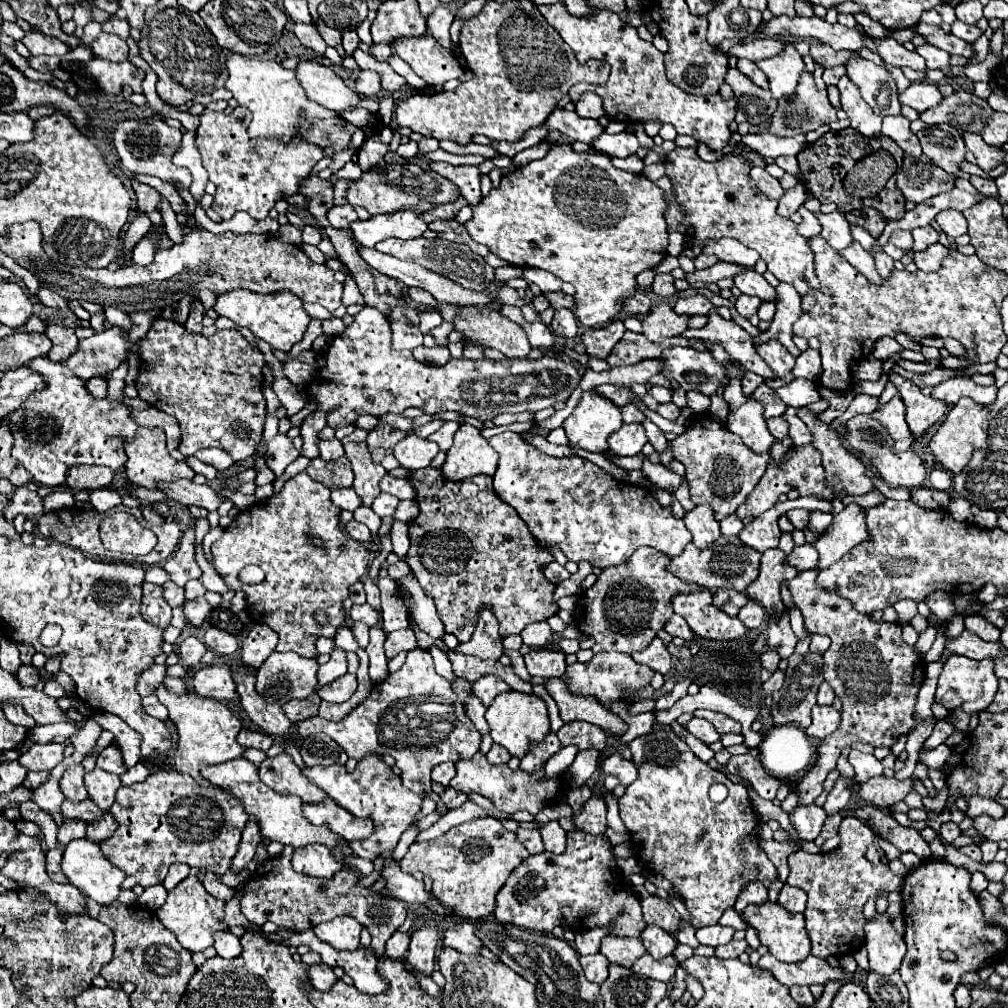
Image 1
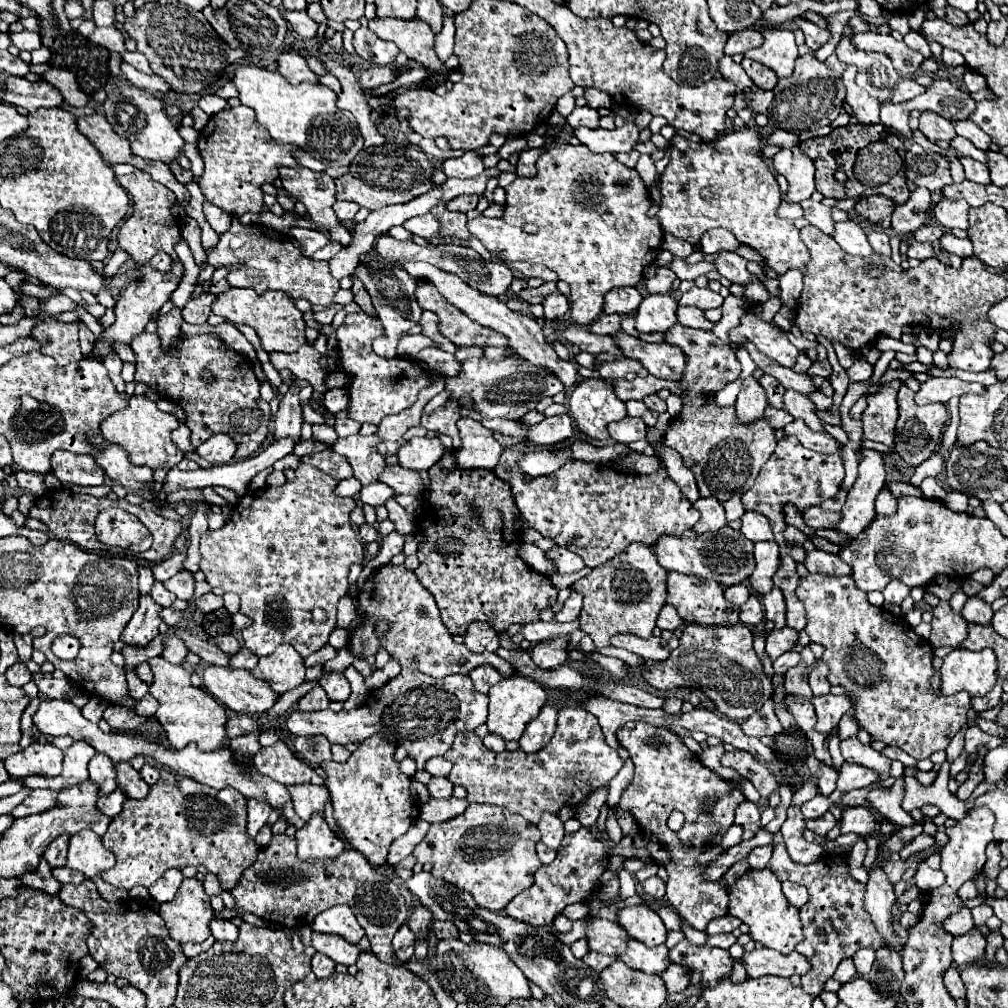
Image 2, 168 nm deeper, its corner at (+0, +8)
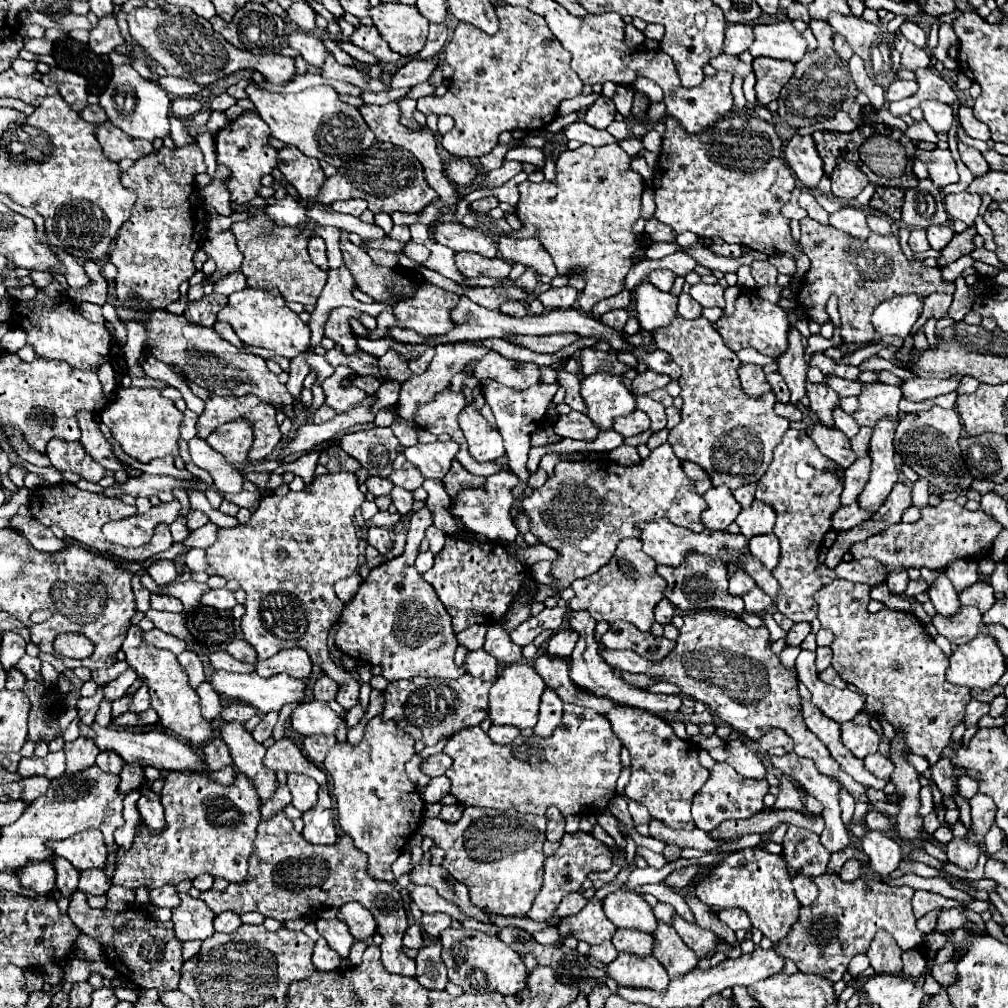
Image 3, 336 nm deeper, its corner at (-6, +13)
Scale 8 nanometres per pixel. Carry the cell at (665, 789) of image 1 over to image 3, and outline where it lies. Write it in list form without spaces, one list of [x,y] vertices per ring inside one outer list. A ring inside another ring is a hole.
[[[614,708],[614,712],[608,712],[606,718],[632,756],[632,776],[624,794],[634,802],[644,804],[652,818],[664,822],[668,828],[694,830],[696,824],[690,816],[692,796],[710,778],[710,770],[698,762],[698,748],[692,742],[680,740],[666,720],[650,712]]]

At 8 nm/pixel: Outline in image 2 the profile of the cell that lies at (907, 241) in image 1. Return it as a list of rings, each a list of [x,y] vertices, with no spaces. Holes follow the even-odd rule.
[[[918,187],[910,199],[902,205],[896,205],[894,213],[892,213],[892,229],[900,235],[900,237],[908,237],[912,235],[916,229],[924,227],[930,223],[928,211],[930,211],[932,203],[930,203],[930,191],[924,187]]]

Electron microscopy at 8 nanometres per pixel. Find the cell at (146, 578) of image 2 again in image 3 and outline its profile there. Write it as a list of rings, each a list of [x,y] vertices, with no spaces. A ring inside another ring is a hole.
[[[134,576],[134,580],[132,580],[132,590],[134,590],[134,596],[136,596],[138,610],[148,612],[150,610],[150,592],[140,584],[138,576]]]

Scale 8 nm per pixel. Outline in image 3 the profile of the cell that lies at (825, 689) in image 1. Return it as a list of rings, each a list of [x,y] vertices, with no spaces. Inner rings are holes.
[[[816,648],[816,666],[818,672],[824,672],[826,668],[832,666],[832,650],[830,648]]]

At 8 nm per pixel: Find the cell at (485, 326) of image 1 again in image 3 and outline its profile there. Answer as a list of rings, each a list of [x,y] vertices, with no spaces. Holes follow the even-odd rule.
[[[422,282],[410,300],[400,300],[394,306],[394,314],[400,320],[400,328],[416,330],[422,336],[440,336],[456,328],[450,318],[456,304],[458,296],[454,292]]]

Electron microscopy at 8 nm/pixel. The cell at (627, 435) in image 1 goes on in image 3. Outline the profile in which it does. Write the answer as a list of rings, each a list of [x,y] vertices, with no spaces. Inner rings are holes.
[[[634,410],[628,416],[618,416],[614,420],[614,430],[624,438],[626,436],[638,436],[648,428],[650,428],[650,418],[646,414],[642,414],[640,410]]]

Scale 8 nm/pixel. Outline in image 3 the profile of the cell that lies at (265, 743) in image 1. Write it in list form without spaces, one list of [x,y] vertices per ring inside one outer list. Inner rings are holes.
[[[234,702],[234,704],[230,704],[228,708],[222,710],[222,718],[226,722],[240,722],[240,724],[246,724],[256,714],[258,712],[250,704],[238,704],[238,702]]]

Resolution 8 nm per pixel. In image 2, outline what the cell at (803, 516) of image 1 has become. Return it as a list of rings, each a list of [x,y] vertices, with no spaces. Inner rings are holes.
[[[812,507],[812,509],[806,509],[802,517],[804,517],[804,523],[812,529],[836,529],[842,513],[832,513],[820,507]]]

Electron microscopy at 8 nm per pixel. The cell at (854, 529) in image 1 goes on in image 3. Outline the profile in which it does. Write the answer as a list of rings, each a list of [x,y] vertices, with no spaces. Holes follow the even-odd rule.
[[[880,420],[874,428],[868,456],[872,458],[870,480],[858,496],[858,506],[874,514],[880,504],[888,498],[892,486],[898,480],[896,464],[894,464],[894,430],[898,420]]]

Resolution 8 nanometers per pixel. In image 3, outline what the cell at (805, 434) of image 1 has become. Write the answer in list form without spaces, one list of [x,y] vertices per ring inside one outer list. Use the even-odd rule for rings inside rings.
[[[816,422],[804,430],[816,442],[820,452],[830,460],[836,460],[836,464],[848,468],[856,460],[856,456],[850,450],[850,440],[836,426],[826,426]]]

